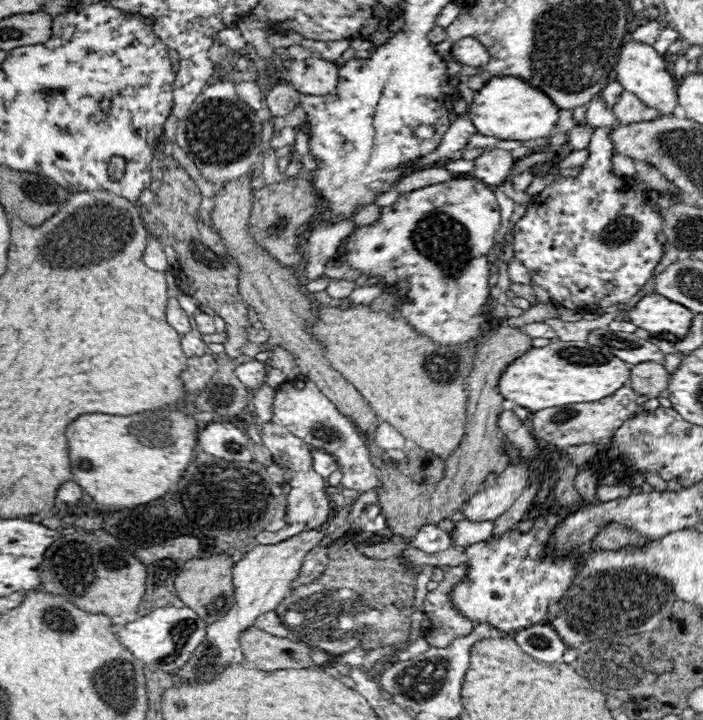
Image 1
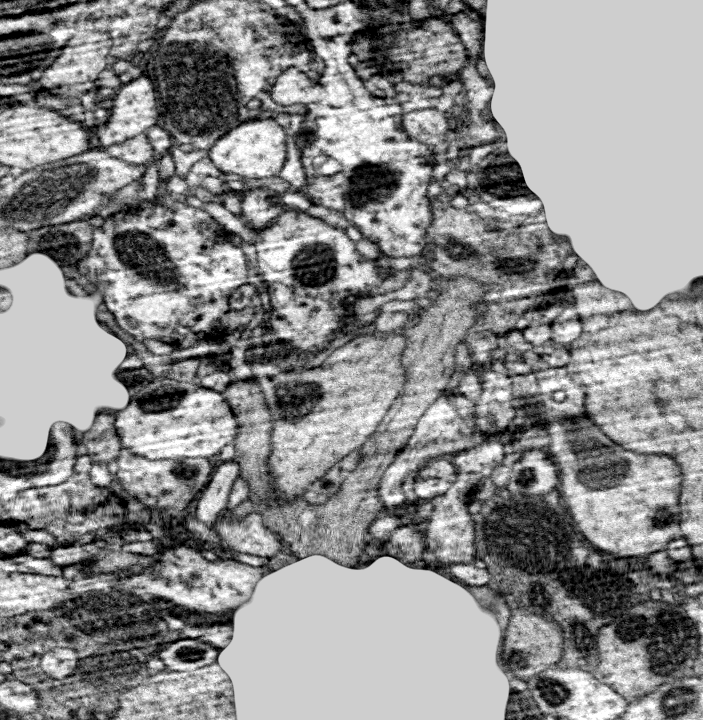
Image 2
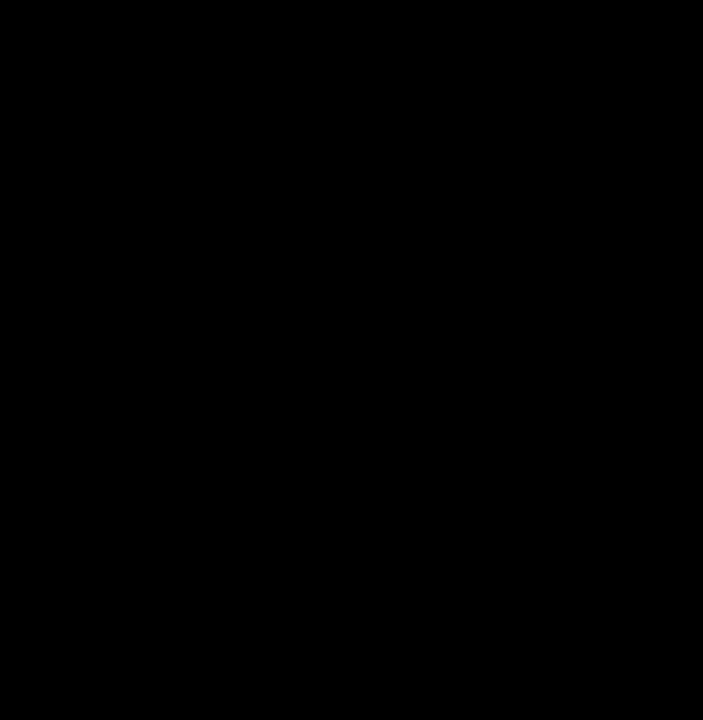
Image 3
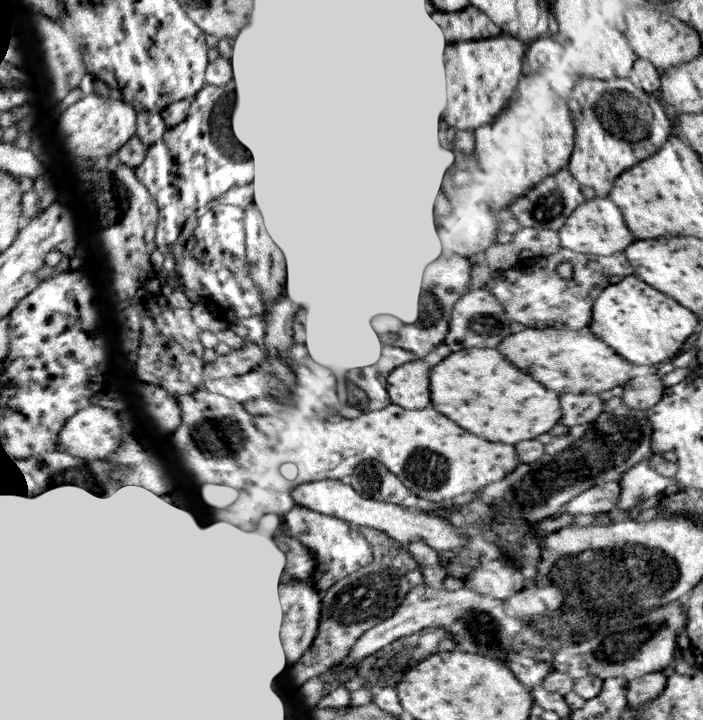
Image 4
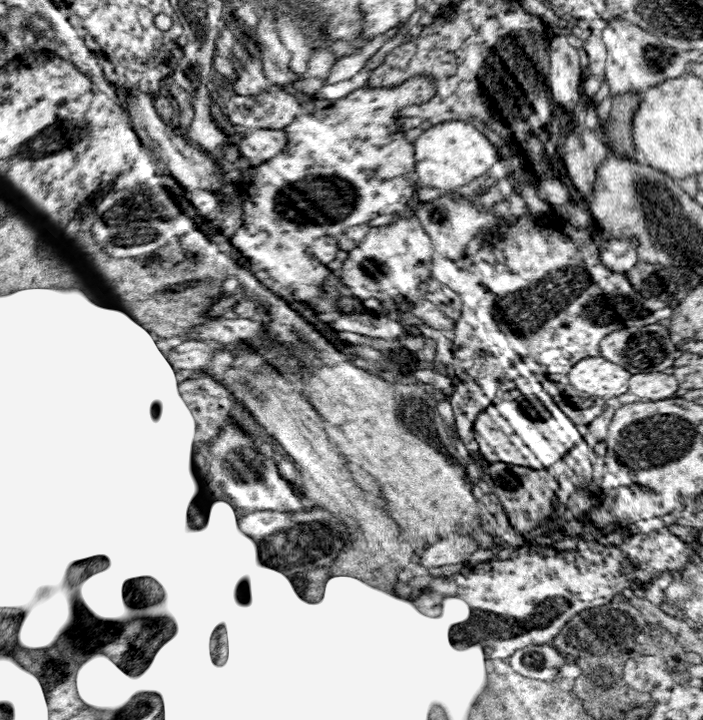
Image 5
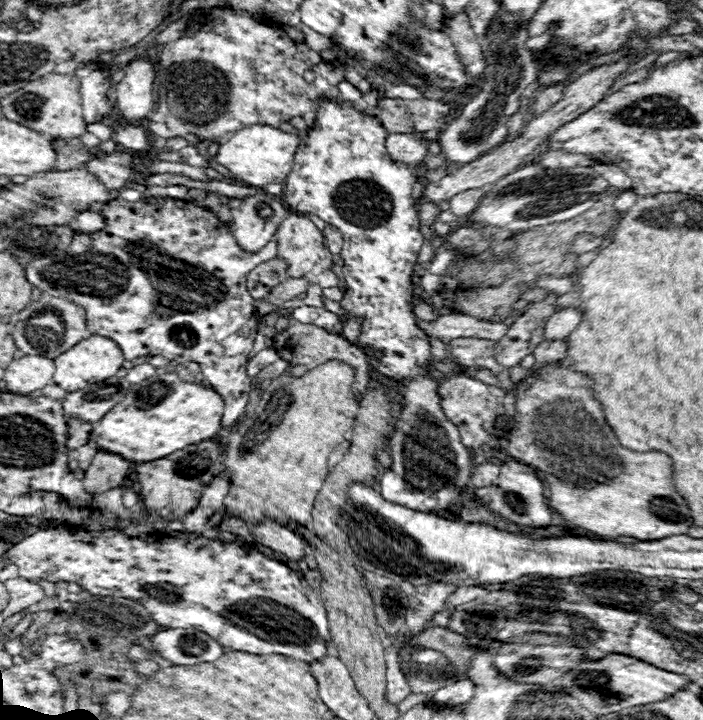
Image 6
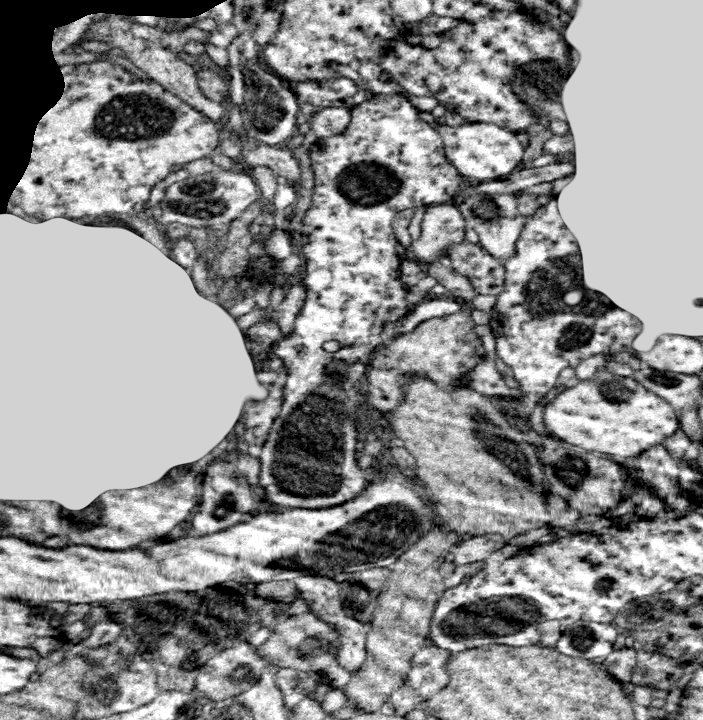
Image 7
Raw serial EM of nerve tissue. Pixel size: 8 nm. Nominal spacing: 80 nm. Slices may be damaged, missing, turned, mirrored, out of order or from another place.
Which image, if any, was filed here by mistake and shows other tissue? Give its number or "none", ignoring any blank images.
4

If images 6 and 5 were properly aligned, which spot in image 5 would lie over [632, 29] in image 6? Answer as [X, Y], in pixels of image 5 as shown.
[107, 31]

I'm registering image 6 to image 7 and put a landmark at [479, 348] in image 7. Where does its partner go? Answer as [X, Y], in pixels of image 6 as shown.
[273, 344]

